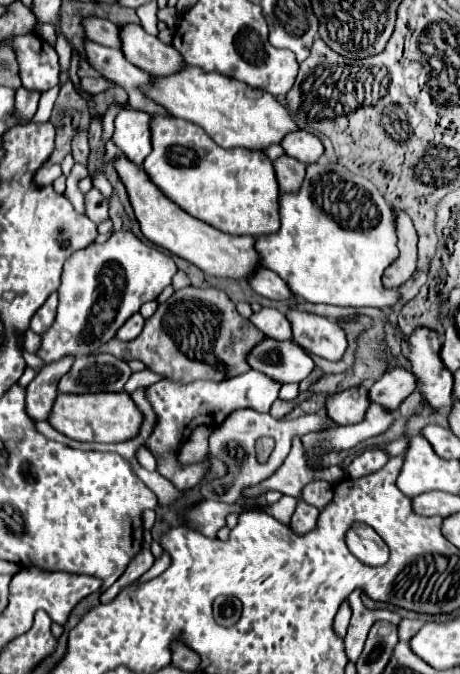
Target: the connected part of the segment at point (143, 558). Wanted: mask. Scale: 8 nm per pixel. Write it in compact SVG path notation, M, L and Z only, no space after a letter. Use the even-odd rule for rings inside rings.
M145 551L145 553L139 553L135 559L131 559L131 563L127 565L127 569L125 569L125 573L105 591L105 593L101 593L101 597L99 597L99 601L101 603L109 603L125 585L129 585L131 581L135 581L135 579L139 579L151 565L153 565L153 561L155 561L155 557L149 553L149 551Z

